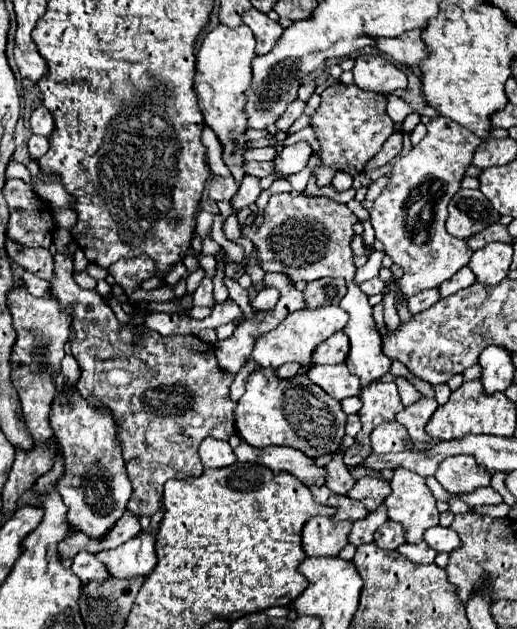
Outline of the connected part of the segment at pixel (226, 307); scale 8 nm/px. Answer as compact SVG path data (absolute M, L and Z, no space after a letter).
M228 298L226 301L216 304L212 314L202 320L202 328L226 324L226 322L232 322L234 318L238 318L238 316L242 316L242 310L235 302Z

